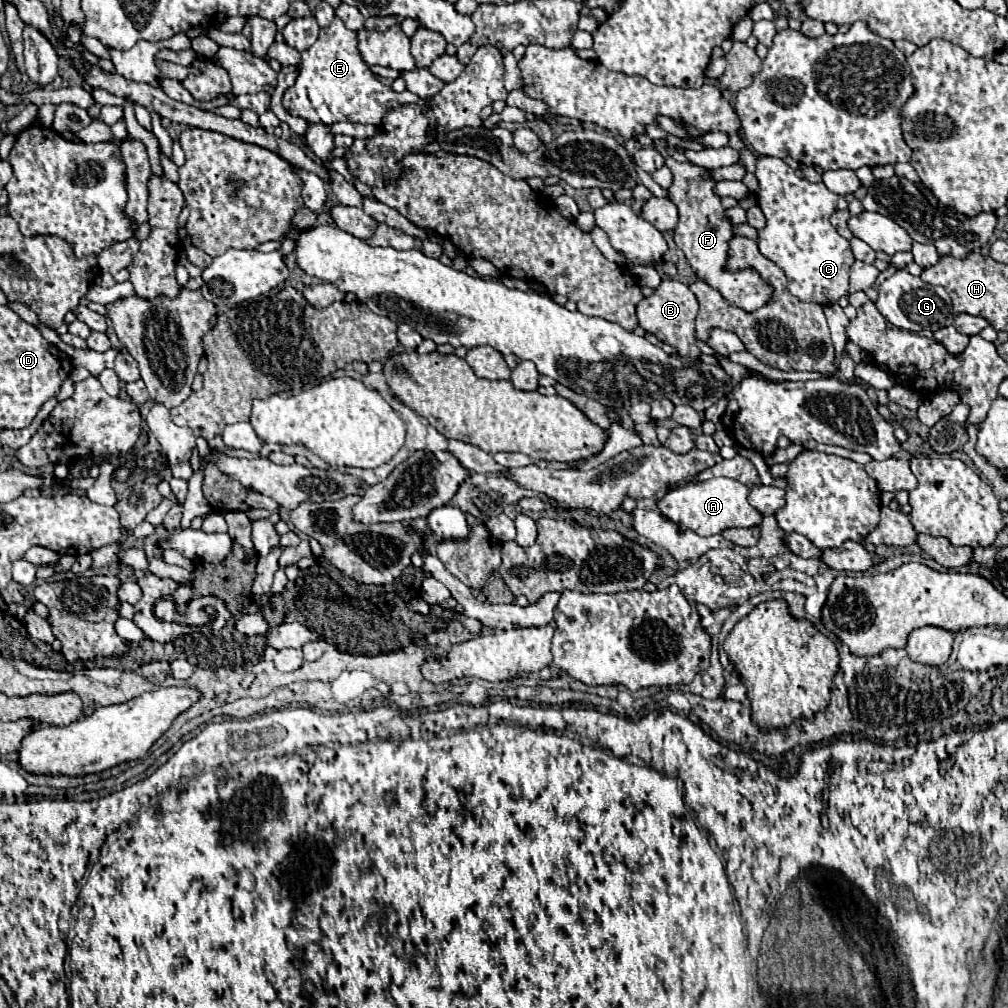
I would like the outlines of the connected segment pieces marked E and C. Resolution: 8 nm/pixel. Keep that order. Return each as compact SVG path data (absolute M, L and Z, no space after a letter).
M333 18L333 22L319 32L315 44L301 54L301 70L291 88L283 94L283 108L291 116L299 116L311 124L323 122L333 124L341 120L373 124L377 126L381 118L401 104L419 104L429 106L425 100L417 98L409 90L395 92L391 86L385 86L371 74L369 66L361 58L357 48L357 32L345 28L341 18Z
M761 156L755 176L759 180L757 204L767 218L767 226L759 230L757 244L761 254L785 272L789 292L803 302L817 302L821 306L835 304L841 296L847 296L849 268L855 258L849 240L839 236L829 222L835 210L847 210L847 200L829 192L823 182L813 184L797 176L781 158Z

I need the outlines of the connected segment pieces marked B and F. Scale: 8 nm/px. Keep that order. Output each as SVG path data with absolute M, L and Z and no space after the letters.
M663 278L659 288L649 298L643 298L639 302L637 318L639 318L639 326L645 332L649 332L655 338L659 338L661 342L673 346L679 356L683 356L687 360L699 360L701 350L695 342L695 316L697 316L697 310L699 310L697 298L689 290L687 284L681 284L681 282L671 280L671 278Z
M667 158L665 164L673 172L673 184L669 188L669 198L677 204L679 208L679 222L675 226L675 244L677 248L683 250L687 264L691 270L707 282L711 288L721 292L721 296L731 302L733 306L753 312L761 306L765 306L773 294L773 286L759 276L757 270L745 268L737 272L727 270L727 260L729 260L729 240L735 236L733 232L733 222L725 216L725 208L721 206L721 198L715 194L715 184L711 170L695 166L691 162L677 162L673 158Z

